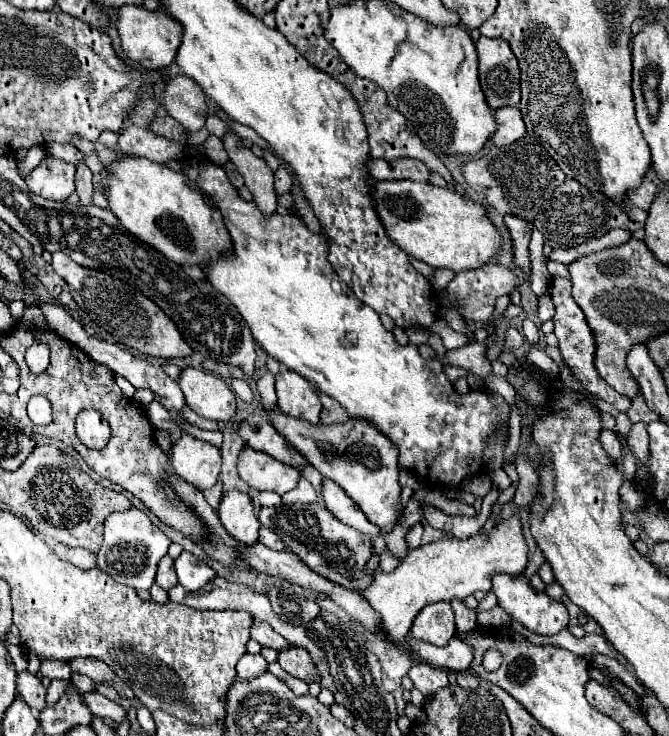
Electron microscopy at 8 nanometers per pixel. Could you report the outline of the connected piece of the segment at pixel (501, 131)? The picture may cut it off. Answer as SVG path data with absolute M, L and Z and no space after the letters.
M504 106L494 110L494 120L498 124L496 132L490 136L490 144L494 146L508 146L524 136L526 128L520 116L520 110L516 106Z

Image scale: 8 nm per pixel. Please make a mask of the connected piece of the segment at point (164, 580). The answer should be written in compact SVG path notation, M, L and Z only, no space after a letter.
M164 556L158 564L158 572L156 572L156 584L164 590L170 590L172 586L178 584L176 572L174 572L174 560L170 556Z

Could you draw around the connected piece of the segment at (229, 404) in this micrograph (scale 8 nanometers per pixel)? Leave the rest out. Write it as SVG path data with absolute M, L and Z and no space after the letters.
M184 368L178 384L184 392L186 406L202 418L228 422L236 412L236 396L218 374Z

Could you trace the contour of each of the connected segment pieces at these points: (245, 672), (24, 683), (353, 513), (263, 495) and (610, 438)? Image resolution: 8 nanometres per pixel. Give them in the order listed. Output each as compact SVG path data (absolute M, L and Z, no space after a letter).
M244 654L240 660L238 660L238 666L236 666L236 672L238 672L238 678L240 680L250 680L262 672L266 672L266 666L268 662L260 656L260 654Z
M20 672L18 674L18 696L32 708L32 710L42 710L46 706L46 688L42 686L40 678L34 674Z
M324 480L322 484L322 498L324 498L324 504L326 508L344 524L356 528L358 532L364 532L366 536L382 536L380 528L376 528L376 524L372 524L364 512L358 508L356 502L352 502L346 492L334 484L332 480Z
M258 492L256 502L260 506L276 506L276 504L280 504L280 496L276 492Z
M602 430L600 440L602 440L604 450L608 452L608 458L610 458L612 462L616 462L616 460L622 456L622 442L620 442L618 434L614 434L612 430Z

